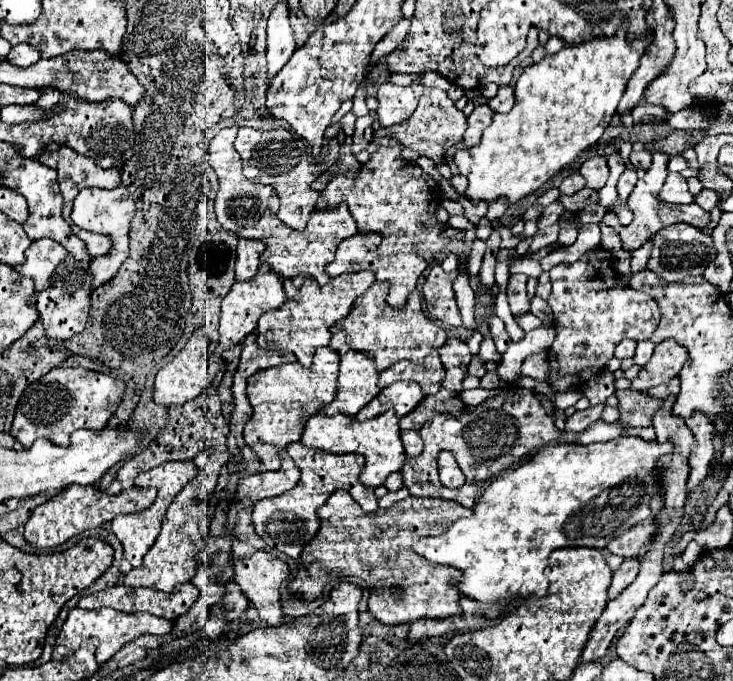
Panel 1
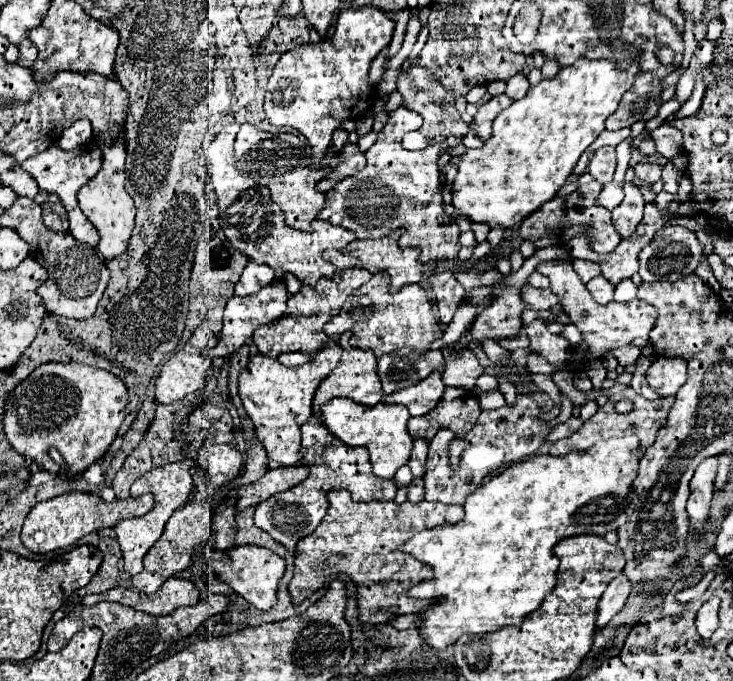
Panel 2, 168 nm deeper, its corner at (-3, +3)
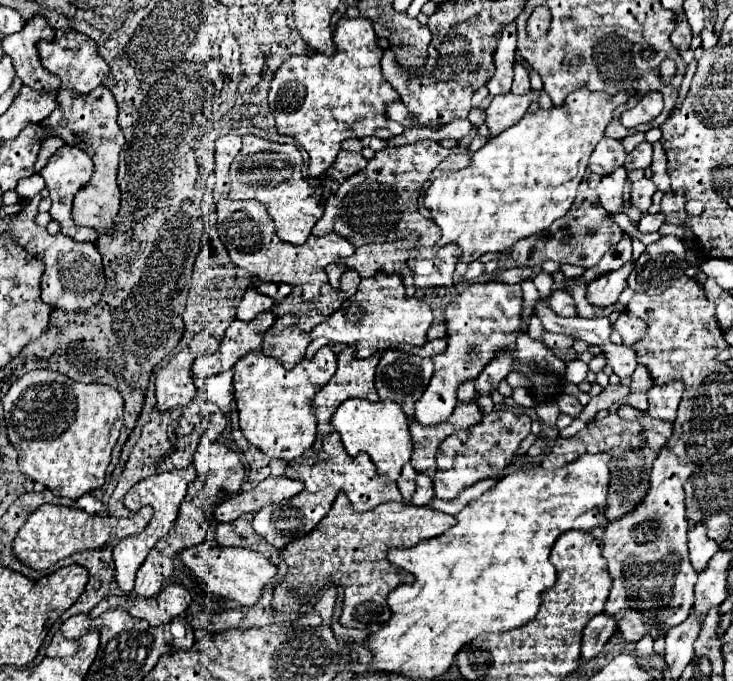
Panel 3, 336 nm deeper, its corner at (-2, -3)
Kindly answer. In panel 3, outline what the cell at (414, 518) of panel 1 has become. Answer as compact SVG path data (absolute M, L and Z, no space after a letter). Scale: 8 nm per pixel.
M339 494L331 506L331 512L317 524L317 528L313 528L313 532L309 532L307 536L303 536L301 540L295 540L291 544L287 544L279 556L281 560L287 564L287 574L283 576L283 580L273 588L273 610L277 612L287 612L287 600L289 606L299 610L299 586L341 586L345 592L345 602L343 602L343 612L341 612L341 624L347 628L375 628L381 626L383 622L389 620L391 610L387 606L387 594L397 586L403 584L407 580L403 580L403 570L395 564L391 564L387 560L387 552L391 548L411 548L415 544L419 544L421 540L429 540L435 538L439 534L443 534L447 528L451 528L455 524L455 518L433 510L429 506L409 506L403 502L387 502L387 504L379 504L377 508L369 510L369 512L357 512L353 510L353 506L349 504L349 498L345 494Z

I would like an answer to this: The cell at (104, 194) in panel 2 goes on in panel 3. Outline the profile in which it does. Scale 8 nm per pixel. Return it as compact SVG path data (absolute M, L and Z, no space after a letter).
M99 86L89 94L75 94L61 90L57 96L57 108L41 122L41 128L49 128L51 136L59 136L65 144L83 144L81 148L93 160L93 176L85 188L81 188L73 200L73 222L77 226L89 226L97 232L109 232L119 212L119 186L117 186L117 164L119 152L125 144L125 136L117 124L117 104L109 88Z

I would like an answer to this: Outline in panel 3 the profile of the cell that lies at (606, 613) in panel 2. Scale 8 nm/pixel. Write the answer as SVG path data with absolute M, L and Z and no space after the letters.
M599 614L593 620L589 620L583 632L583 640L581 640L581 660L583 662L595 658L603 650L607 640L615 634L615 624L617 620L607 614Z

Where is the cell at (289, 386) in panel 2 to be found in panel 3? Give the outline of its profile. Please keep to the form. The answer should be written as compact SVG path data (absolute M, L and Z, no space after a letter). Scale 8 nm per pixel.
M327 346L319 348L313 358L303 358L293 370L285 370L279 360L269 358L263 352L249 352L247 356L243 356L233 366L233 388L235 388L235 400L239 412L239 426L245 438L273 458L293 460L303 452L307 452L315 442L315 428L317 428L317 418L311 410L313 398L315 392L319 392L333 378L335 368L337 368L337 356Z

